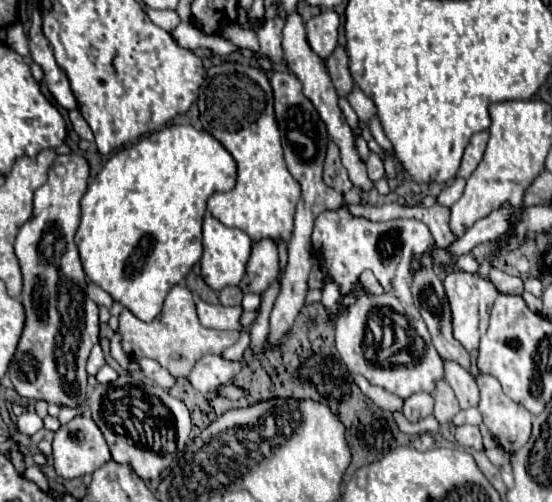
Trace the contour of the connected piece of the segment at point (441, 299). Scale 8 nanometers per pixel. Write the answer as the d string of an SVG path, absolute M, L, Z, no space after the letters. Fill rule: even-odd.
M422 266L414 278L412 278L412 296L414 296L414 304L416 308L420 310L426 326L428 326L428 332L432 336L432 344L434 348L438 350L438 354L444 358L444 360L454 360L458 362L462 368L468 368L470 366L470 354L454 340L452 336L452 324L450 324L450 308L448 308L448 300L446 300L446 294L444 294L444 288L442 288L442 280L436 276L436 272L432 270L432 266Z

